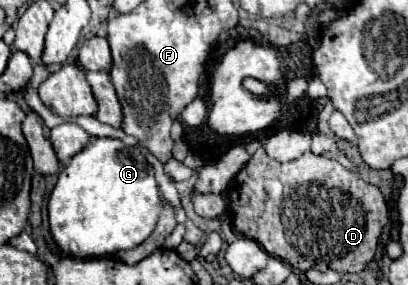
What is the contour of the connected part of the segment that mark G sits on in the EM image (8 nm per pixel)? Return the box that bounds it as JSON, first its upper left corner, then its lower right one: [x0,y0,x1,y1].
[49,137,161,257]

